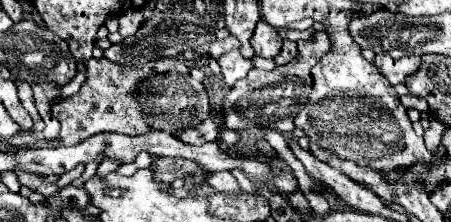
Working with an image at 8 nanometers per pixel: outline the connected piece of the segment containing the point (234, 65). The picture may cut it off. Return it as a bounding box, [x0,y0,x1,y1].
[217,50,251,86]

